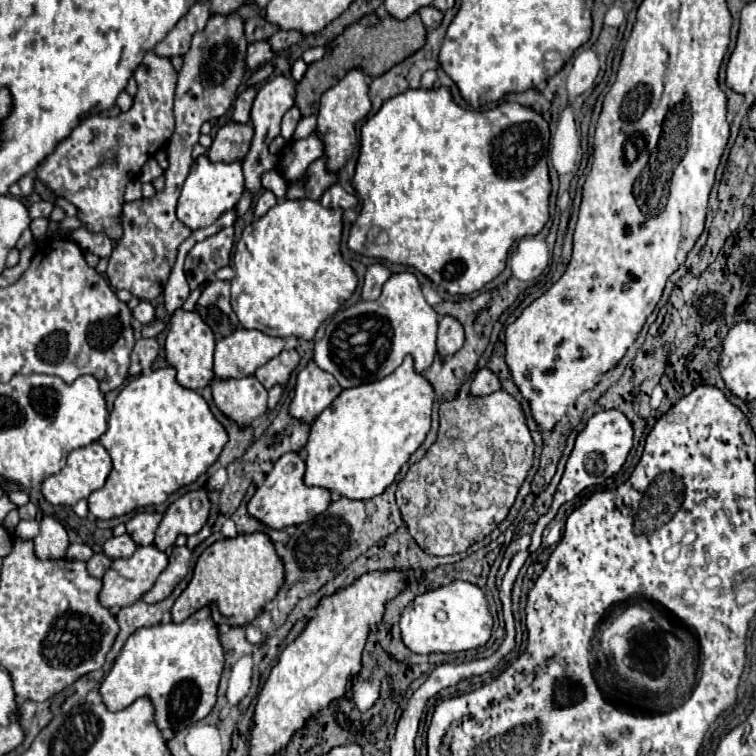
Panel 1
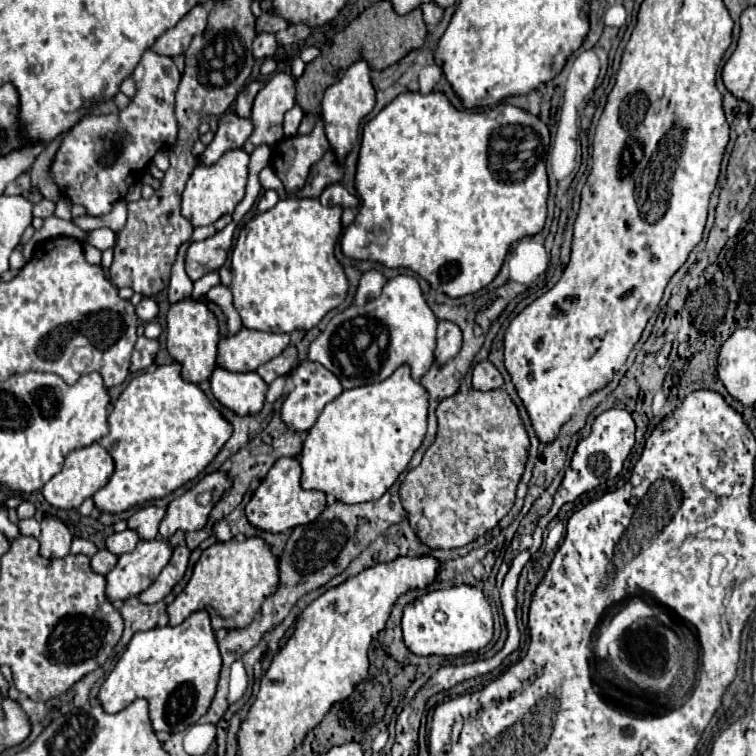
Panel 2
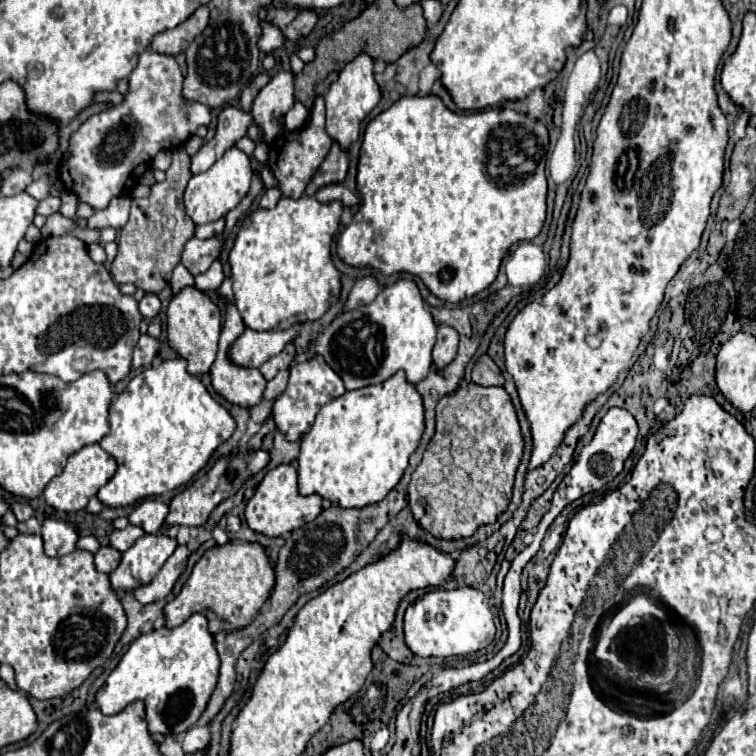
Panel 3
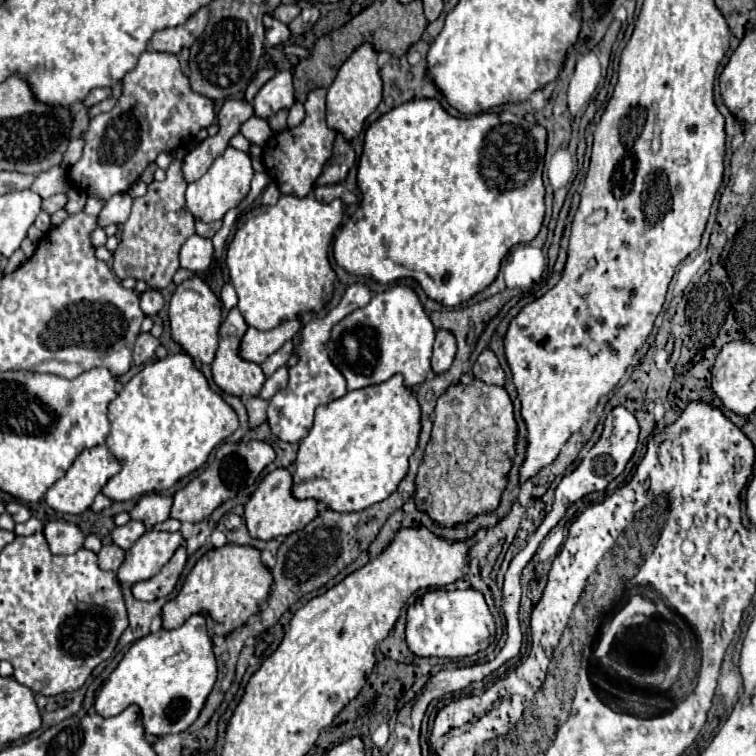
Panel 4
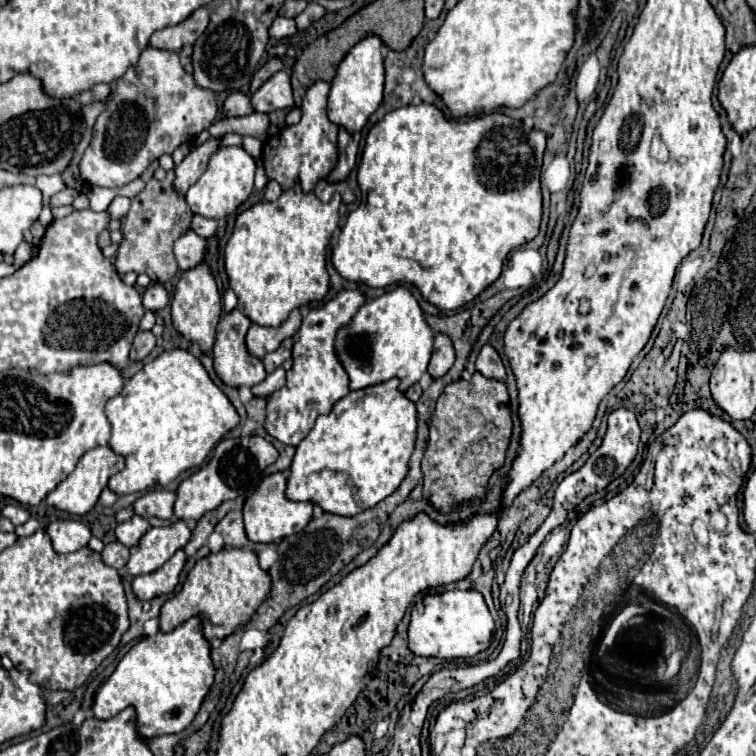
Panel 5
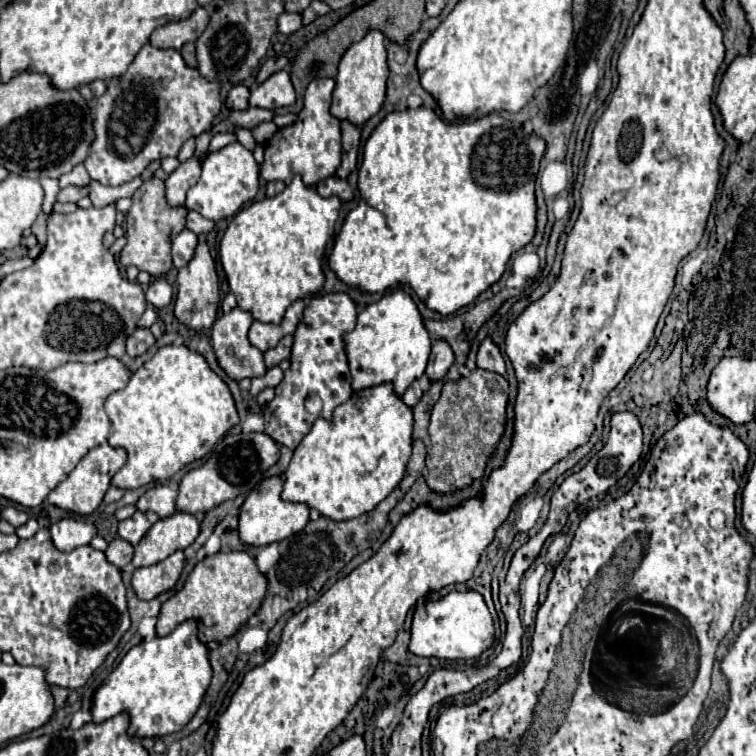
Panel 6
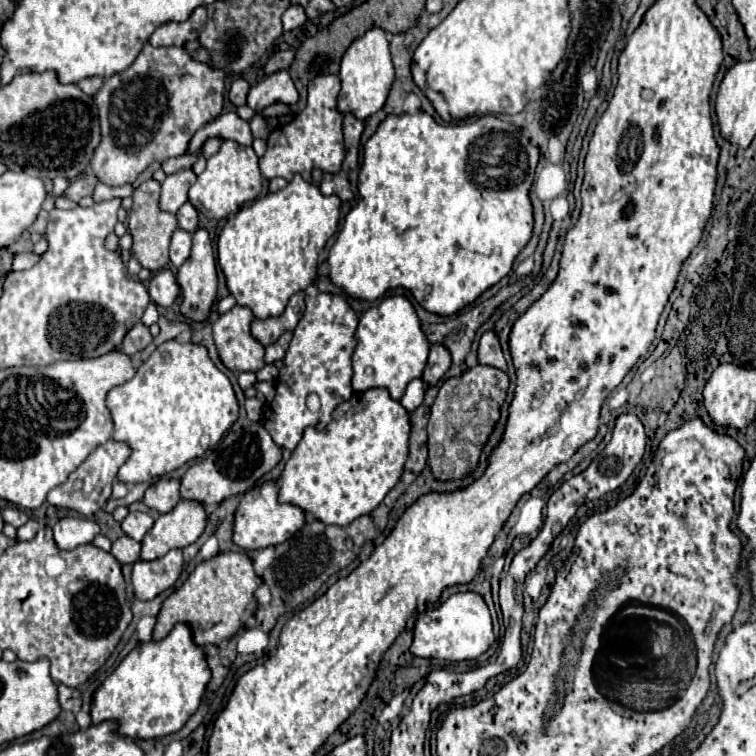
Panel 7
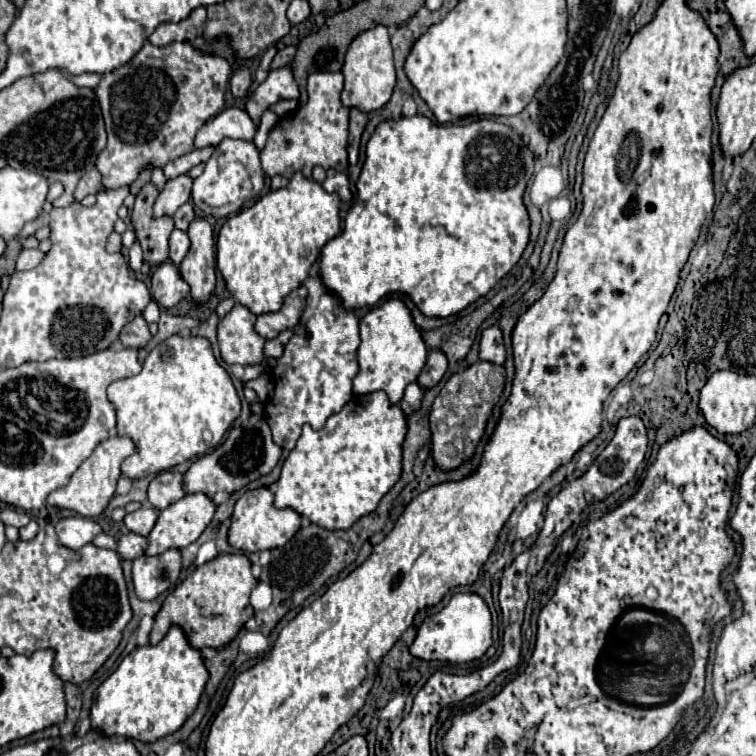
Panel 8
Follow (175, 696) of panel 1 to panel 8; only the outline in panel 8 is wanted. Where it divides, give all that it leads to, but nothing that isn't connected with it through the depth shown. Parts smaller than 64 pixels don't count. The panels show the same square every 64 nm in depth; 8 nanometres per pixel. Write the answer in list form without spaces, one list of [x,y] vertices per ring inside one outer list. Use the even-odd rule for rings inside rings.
[[[172,626],[156,646],[140,646],[132,650],[98,686],[90,710],[92,728],[106,736],[156,742],[166,734],[174,734],[186,722],[196,710],[206,682],[208,670],[200,650],[188,644],[180,626]]]

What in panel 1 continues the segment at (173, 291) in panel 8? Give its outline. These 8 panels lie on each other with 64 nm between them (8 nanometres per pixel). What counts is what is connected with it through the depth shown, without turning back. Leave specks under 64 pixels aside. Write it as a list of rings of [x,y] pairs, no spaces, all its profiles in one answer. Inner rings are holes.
[[[140,302],[134,310],[132,310],[132,316],[134,316],[134,320],[138,320],[140,324],[150,324],[152,320],[154,320],[154,308],[152,308],[152,304],[150,302]]]

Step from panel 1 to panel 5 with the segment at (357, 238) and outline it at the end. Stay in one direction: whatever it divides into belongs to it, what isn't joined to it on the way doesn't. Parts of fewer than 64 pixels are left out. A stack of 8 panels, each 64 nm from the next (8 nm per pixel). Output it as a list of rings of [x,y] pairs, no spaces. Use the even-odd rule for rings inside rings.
[[[408,104],[404,108],[396,108],[388,112],[380,122],[376,122],[368,136],[366,146],[360,158],[358,166],[358,186],[360,186],[360,206],[348,216],[340,236],[338,244],[332,250],[332,264],[336,270],[354,282],[366,282],[372,288],[386,288],[394,282],[410,282],[416,284],[416,288],[422,292],[422,296],[438,306],[440,310],[456,310],[464,306],[466,302],[474,300],[482,290],[486,290],[502,272],[502,264],[506,256],[522,246],[528,244],[532,238],[536,238],[540,220],[542,220],[542,188],[540,188],[540,168],[542,168],[542,154],[546,148],[546,134],[540,130],[526,130],[520,120],[508,118],[506,114],[492,112],[478,116],[474,120],[456,122],[446,118],[434,104]]]

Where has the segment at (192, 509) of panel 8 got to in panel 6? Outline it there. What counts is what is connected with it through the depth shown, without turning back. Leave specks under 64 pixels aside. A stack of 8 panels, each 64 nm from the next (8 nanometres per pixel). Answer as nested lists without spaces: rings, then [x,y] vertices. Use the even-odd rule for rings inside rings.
[[[176,512],[170,518],[158,520],[146,534],[140,544],[134,546],[132,566],[152,566],[166,560],[172,552],[184,550],[190,546],[200,532],[200,522],[196,516],[186,512]]]

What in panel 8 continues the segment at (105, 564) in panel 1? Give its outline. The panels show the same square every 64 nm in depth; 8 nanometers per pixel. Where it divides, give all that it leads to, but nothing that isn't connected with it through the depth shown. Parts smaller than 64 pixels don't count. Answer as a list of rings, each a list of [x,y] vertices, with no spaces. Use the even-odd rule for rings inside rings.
[[[124,534],[116,546],[116,552],[124,560],[136,560],[144,554],[144,550],[146,550],[146,538],[138,534]]]

